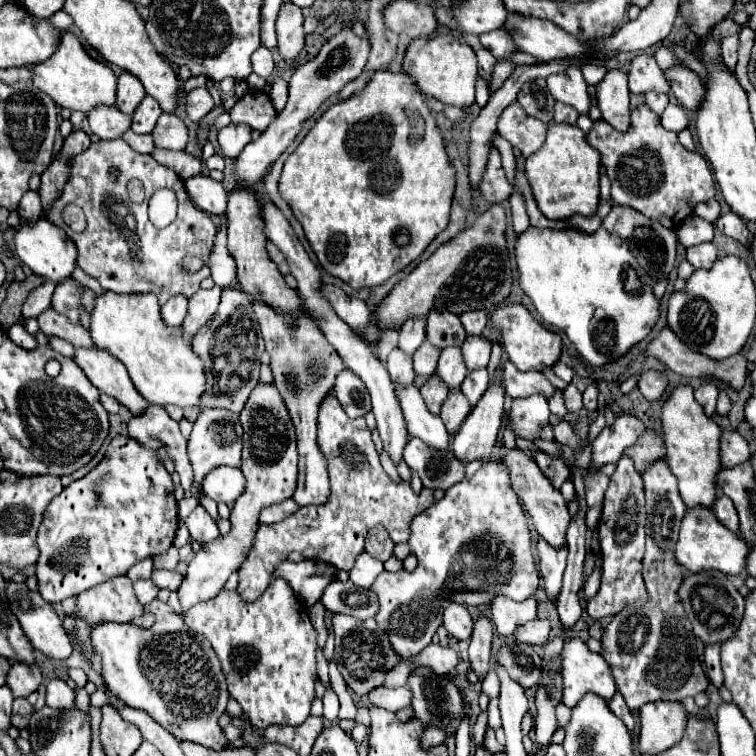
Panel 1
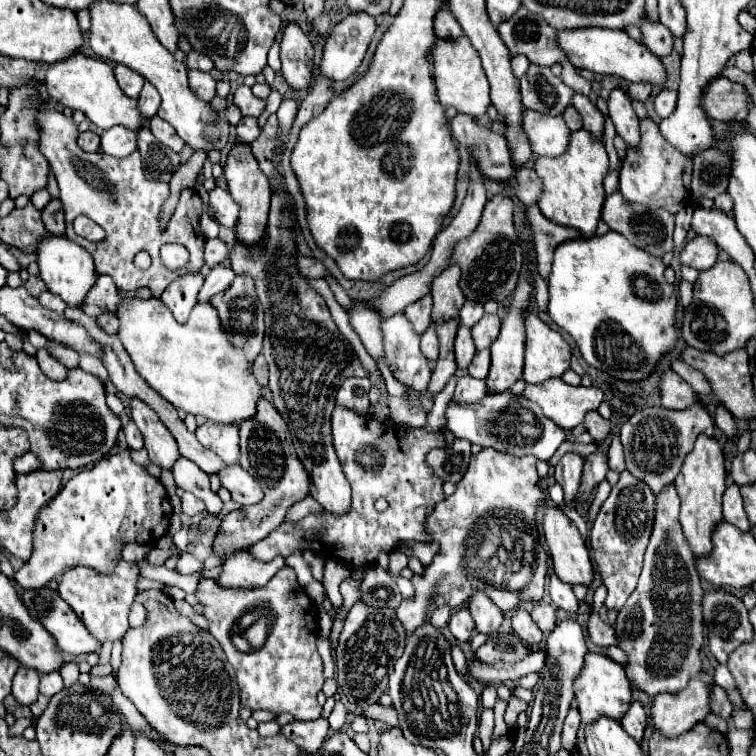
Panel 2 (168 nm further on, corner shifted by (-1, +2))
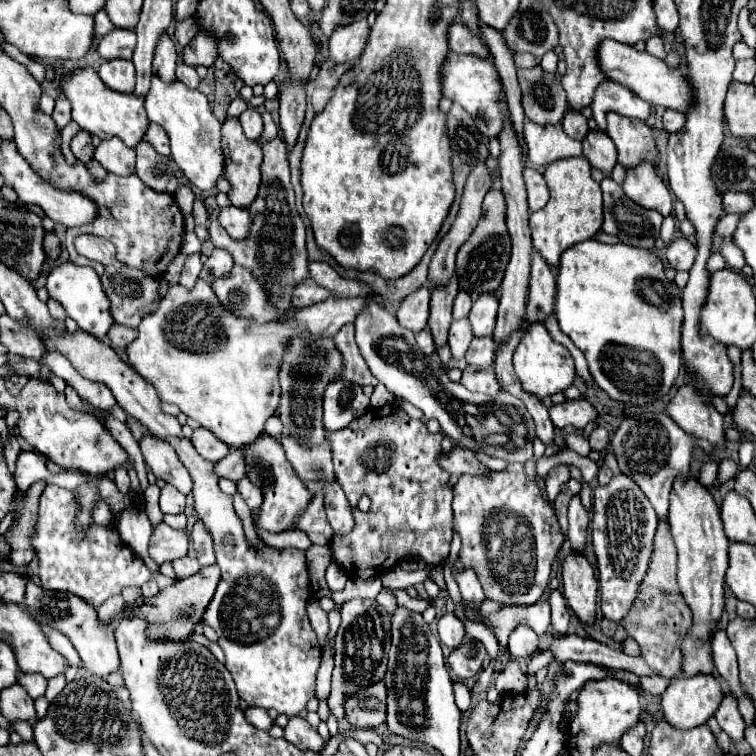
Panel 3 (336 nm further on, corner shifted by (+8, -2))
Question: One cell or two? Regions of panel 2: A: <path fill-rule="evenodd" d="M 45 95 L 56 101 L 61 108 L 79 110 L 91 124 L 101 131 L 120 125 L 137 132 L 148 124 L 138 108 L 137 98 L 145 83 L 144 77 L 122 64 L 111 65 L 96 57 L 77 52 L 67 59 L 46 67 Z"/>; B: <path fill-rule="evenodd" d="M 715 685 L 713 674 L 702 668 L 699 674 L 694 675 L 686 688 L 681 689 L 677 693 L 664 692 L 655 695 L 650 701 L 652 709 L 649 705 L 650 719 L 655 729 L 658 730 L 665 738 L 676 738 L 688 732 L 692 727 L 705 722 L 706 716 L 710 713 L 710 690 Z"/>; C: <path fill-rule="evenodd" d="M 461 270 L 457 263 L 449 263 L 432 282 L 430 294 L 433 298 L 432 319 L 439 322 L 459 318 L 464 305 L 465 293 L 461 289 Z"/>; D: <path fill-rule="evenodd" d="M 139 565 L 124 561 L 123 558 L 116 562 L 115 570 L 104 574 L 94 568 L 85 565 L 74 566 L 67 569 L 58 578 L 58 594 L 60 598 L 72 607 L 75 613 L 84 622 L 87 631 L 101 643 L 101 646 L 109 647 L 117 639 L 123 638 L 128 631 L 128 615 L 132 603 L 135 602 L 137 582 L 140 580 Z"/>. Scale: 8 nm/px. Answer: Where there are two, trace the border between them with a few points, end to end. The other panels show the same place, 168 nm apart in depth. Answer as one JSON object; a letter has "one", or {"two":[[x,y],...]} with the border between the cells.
{"A":{"two":[[113,65],[113,76],[119,87],[129,96],[136,98]]},"B":"one","C":"one","D":"one"}

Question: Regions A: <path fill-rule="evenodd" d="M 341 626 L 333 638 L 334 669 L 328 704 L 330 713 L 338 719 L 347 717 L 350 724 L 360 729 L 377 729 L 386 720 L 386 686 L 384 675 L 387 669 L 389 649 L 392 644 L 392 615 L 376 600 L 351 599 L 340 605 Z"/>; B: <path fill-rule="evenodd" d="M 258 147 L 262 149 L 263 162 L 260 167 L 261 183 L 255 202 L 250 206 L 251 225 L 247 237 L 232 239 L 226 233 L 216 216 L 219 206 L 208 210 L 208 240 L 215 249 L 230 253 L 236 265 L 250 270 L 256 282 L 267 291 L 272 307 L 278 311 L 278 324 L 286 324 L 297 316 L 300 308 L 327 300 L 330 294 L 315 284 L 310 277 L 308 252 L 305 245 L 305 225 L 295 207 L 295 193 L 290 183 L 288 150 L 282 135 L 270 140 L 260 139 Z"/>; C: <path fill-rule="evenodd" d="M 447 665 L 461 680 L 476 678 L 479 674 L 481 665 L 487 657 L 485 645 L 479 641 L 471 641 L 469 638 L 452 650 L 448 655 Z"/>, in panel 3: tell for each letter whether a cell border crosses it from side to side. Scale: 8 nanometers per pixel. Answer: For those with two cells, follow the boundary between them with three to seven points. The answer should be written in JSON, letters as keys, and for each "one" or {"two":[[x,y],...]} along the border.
{"A":{"two":[[383,680],[378,680],[366,689],[352,694],[343,703],[346,716]]},"B":{"two":[[309,275],[291,293],[291,302],[299,308]]},"C":"one"}

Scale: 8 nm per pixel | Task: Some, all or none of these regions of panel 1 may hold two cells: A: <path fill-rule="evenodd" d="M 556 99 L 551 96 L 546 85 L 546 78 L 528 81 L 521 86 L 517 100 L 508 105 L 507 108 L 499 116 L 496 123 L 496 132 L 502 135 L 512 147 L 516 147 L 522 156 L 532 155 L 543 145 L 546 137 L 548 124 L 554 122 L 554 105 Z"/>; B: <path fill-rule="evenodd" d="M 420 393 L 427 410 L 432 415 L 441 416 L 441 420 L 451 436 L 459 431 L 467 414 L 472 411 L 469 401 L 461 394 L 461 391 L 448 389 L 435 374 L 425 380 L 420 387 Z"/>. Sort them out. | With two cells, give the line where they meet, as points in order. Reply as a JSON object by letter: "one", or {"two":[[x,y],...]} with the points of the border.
{"A":{"two":[[517,100],[529,115],[547,124]]},"B":{"two":[[450,390],[440,406],[440,415]]}}

